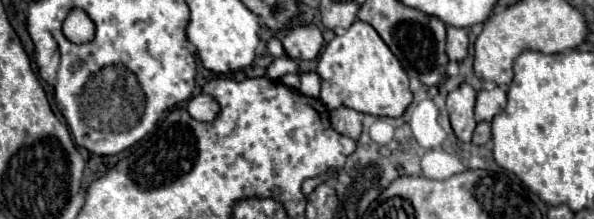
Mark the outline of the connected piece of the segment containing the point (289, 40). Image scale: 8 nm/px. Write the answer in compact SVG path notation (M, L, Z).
M300 25L284 35L282 45L288 57L310 61L322 49L322 33L314 25Z

